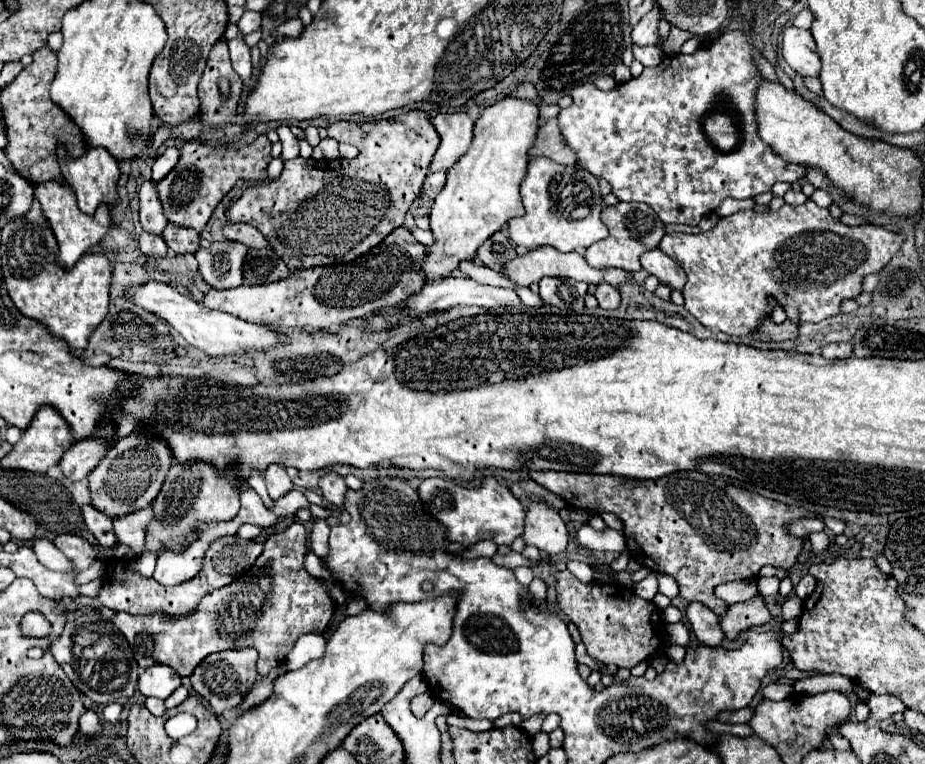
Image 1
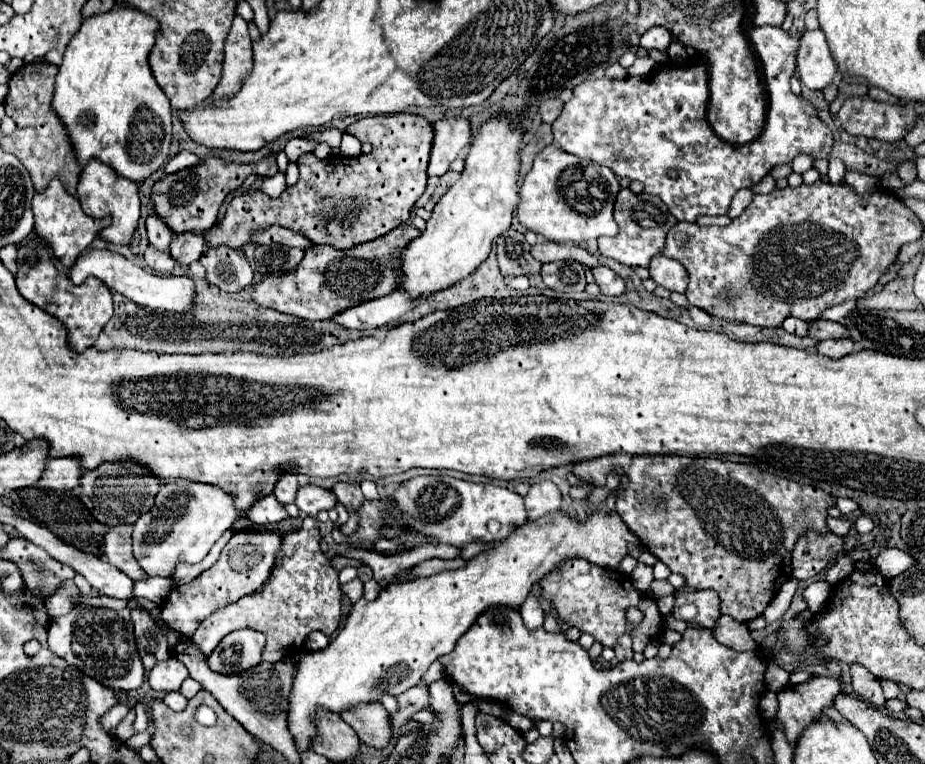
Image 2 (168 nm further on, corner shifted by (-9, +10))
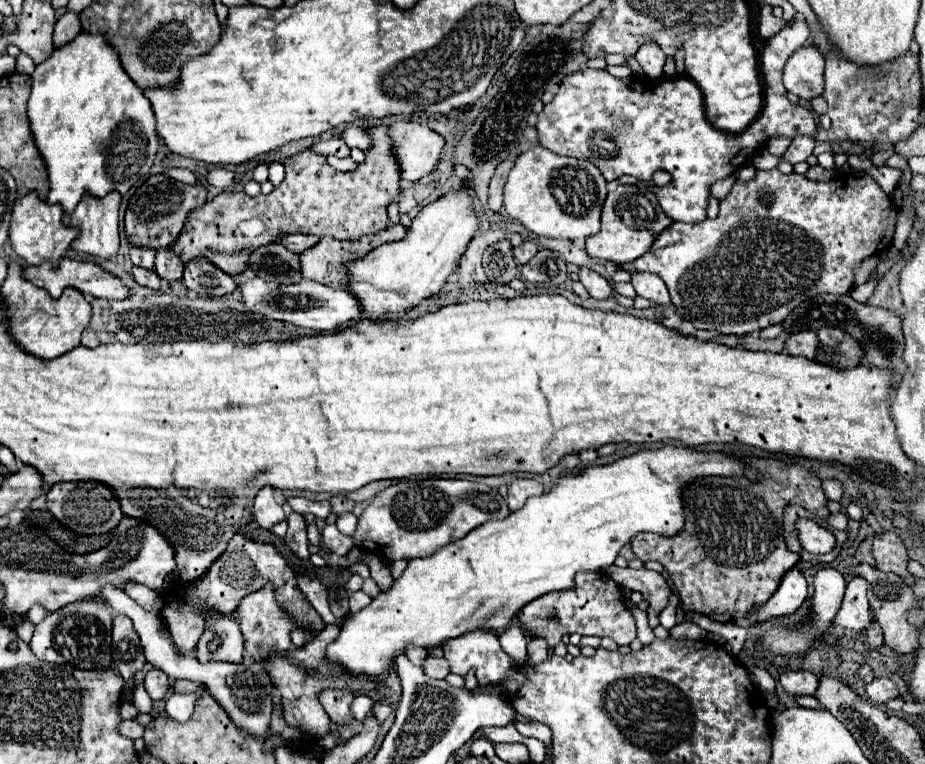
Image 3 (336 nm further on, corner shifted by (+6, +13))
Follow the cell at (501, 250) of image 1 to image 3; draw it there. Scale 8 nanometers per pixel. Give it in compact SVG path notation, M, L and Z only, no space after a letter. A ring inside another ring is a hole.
M500 240L490 244L484 250L484 258L482 258L482 266L484 272L488 276L490 282L498 282L498 284L506 284L512 278L518 276L518 266L516 260L512 256L512 244L510 240Z

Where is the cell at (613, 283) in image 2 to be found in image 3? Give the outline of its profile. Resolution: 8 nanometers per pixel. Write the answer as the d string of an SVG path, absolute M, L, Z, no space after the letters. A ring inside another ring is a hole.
M580 268L578 274L580 274L580 282L584 284L584 288L588 290L588 294L592 298L608 298L612 294L612 286L598 272L594 272L590 268Z

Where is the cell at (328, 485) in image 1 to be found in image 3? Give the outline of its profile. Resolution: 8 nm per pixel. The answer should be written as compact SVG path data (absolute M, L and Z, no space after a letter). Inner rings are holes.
M332 496L330 498L330 504L332 504L332 512L334 514L340 514L340 512L350 512L354 508L354 502L344 498L344 496Z

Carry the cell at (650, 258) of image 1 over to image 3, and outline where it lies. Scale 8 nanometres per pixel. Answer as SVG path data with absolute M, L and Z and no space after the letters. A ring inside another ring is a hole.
M636 272L636 274L632 274L632 286L636 288L638 296L648 298L654 304L668 304L670 302L668 288L658 274Z

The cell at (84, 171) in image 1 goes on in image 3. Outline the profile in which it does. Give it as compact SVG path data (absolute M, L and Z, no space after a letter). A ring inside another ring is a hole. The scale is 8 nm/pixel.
M108 192L104 198L84 194L84 198L78 202L76 210L72 214L64 214L66 224L80 228L78 238L72 242L74 250L84 252L84 254L92 254L92 256L100 256L100 258L110 258L118 252L118 244L120 244L120 228L118 228L120 200L122 200L122 196L118 192Z

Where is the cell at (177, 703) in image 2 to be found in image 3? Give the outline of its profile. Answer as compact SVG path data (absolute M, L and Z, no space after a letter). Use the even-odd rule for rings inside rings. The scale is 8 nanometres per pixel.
M172 694L166 698L166 714L178 722L186 722L192 716L194 702L200 694Z

